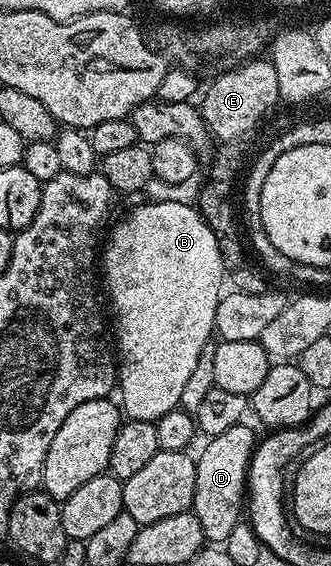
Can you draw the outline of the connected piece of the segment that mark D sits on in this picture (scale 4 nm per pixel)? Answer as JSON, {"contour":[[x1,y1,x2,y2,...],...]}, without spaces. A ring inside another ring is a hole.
{"contour":[[244,423,229,427,229,431,210,438,206,442,207,446,197,453,197,487,193,491,191,509,197,519,201,519,201,531,208,542,226,543,233,527,237,527,244,516,247,472,257,444,257,436,249,425]]}

